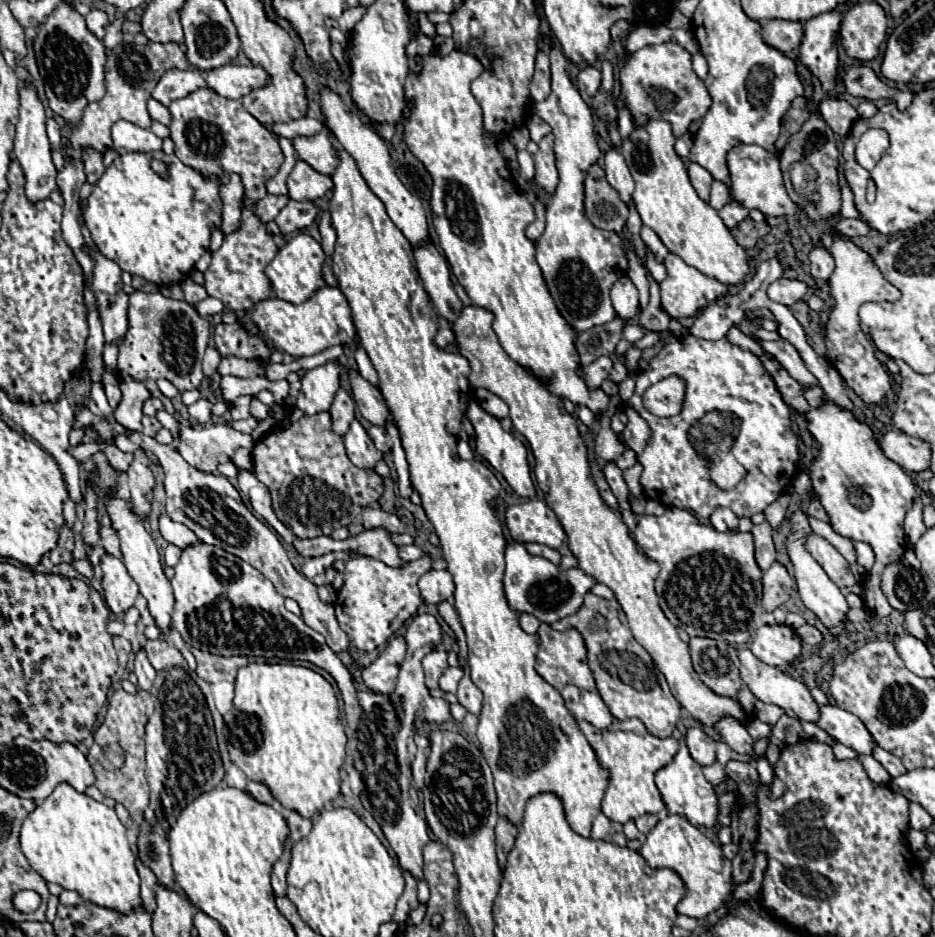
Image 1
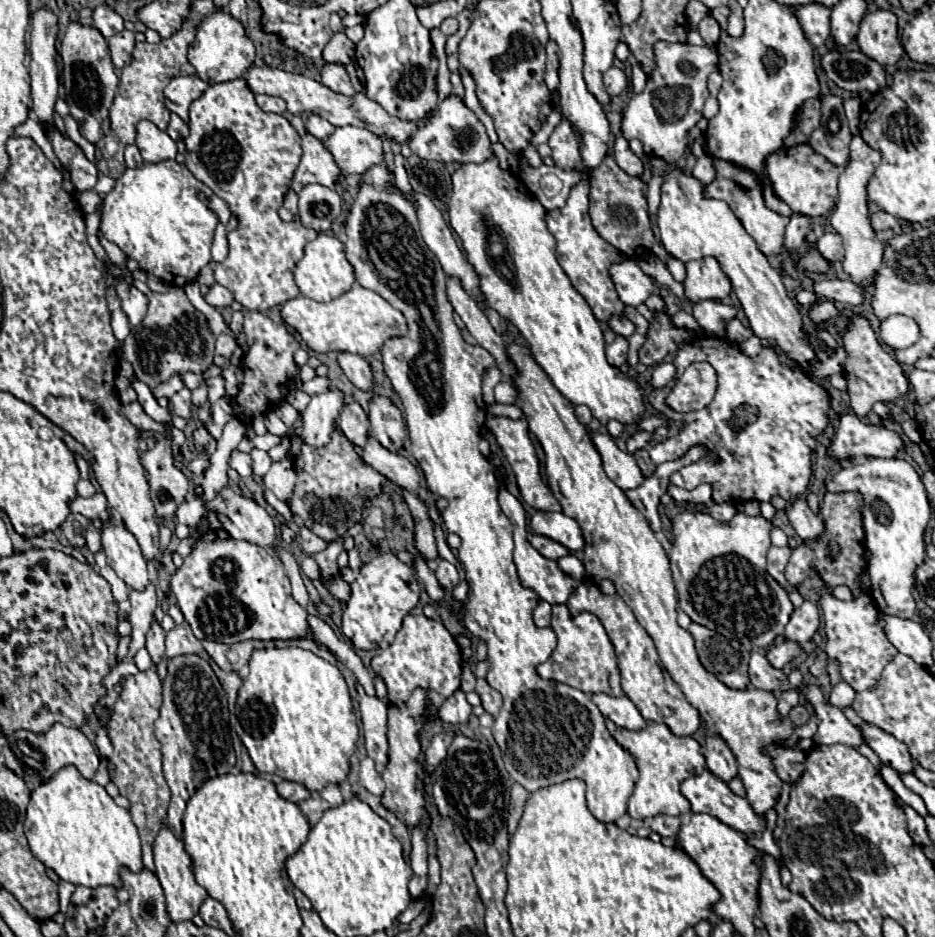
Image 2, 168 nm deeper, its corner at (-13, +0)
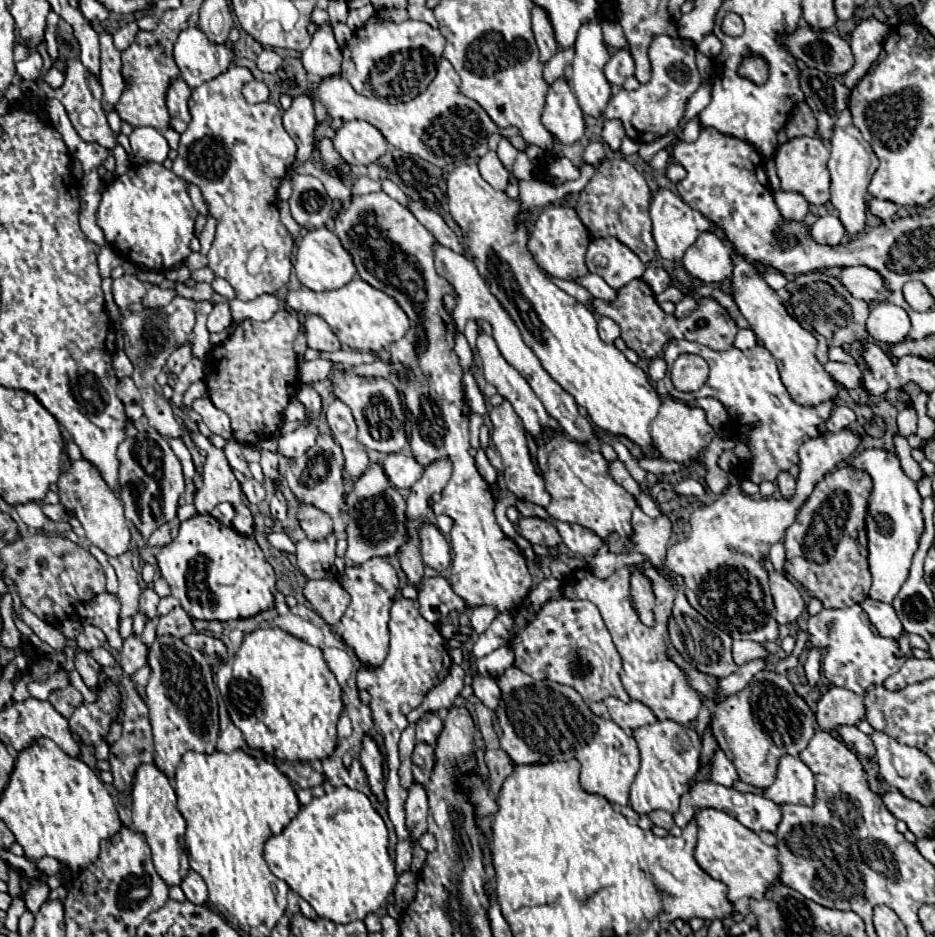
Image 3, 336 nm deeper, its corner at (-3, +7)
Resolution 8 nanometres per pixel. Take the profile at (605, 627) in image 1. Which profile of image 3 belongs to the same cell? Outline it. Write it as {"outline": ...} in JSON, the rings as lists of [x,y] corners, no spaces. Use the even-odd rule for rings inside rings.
{"outline":[[[652,565],[642,567],[642,575],[652,583],[652,593],[656,597],[656,605],[654,605],[654,613],[662,613],[662,623],[658,621],[656,625],[648,627],[640,621],[638,611],[630,599],[630,575],[632,575],[634,567],[622,567],[618,571],[614,571],[608,579],[598,579],[596,575],[592,575],[590,569],[576,569],[570,573],[570,577],[564,581],[564,595],[568,599],[586,599],[592,601],[602,617],[604,623],[614,639],[614,645],[618,647],[618,653],[624,661],[624,669],[620,673],[622,677],[622,685],[628,691],[628,695],[634,701],[644,703],[646,707],[652,709],[652,713],[658,719],[672,719],[680,725],[688,725],[690,721],[694,721],[698,717],[698,711],[702,707],[702,697],[698,691],[694,691],[688,683],[688,677],[684,673],[682,667],[678,667],[668,655],[666,655],[666,623],[668,617],[672,613],[672,601],[676,595],[674,583],[670,577],[664,575],[662,569],[656,569]]]}

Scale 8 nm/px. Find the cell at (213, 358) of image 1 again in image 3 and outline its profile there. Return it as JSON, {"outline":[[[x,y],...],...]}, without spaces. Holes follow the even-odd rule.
{"outline":[[[228,301],[214,303],[214,309],[208,315],[208,331],[210,333],[220,333],[226,327],[230,327],[230,323],[232,323],[232,311],[230,311]]]}

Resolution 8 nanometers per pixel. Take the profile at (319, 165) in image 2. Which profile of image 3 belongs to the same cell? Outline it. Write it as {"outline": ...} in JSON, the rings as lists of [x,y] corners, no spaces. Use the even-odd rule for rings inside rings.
{"outline":[[[308,93],[296,95],[292,99],[290,109],[286,109],[282,113],[282,121],[284,121],[284,129],[288,131],[288,135],[296,141],[298,145],[298,155],[296,155],[296,163],[302,163],[306,159],[312,157],[312,149],[314,149],[314,127],[316,127],[316,117],[314,117],[314,107],[312,107],[312,99],[308,97]]]}

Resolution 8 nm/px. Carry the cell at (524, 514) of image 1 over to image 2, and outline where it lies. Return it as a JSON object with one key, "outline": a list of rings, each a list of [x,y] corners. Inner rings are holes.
{"outline":[[[536,512],[530,518],[530,528],[554,542],[560,542],[570,552],[584,548],[584,538],[578,522],[562,512]]]}

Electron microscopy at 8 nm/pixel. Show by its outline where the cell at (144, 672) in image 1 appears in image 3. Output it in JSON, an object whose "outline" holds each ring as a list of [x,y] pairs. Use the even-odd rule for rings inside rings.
{"outline":[[[146,585],[144,591],[142,591],[142,595],[140,595],[140,611],[148,619],[156,617],[156,605],[158,605],[158,601],[160,601],[160,597],[156,595],[156,591],[150,585]]]}

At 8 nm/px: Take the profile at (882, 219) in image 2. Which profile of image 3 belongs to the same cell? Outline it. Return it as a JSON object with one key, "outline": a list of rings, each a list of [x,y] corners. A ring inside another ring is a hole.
{"outline":[[[872,199],[868,207],[870,207],[870,211],[872,211],[876,217],[880,217],[880,219],[888,219],[888,217],[892,217],[892,215],[898,211],[898,205],[896,205],[896,203],[892,203],[892,201],[882,201],[882,199]]]}

